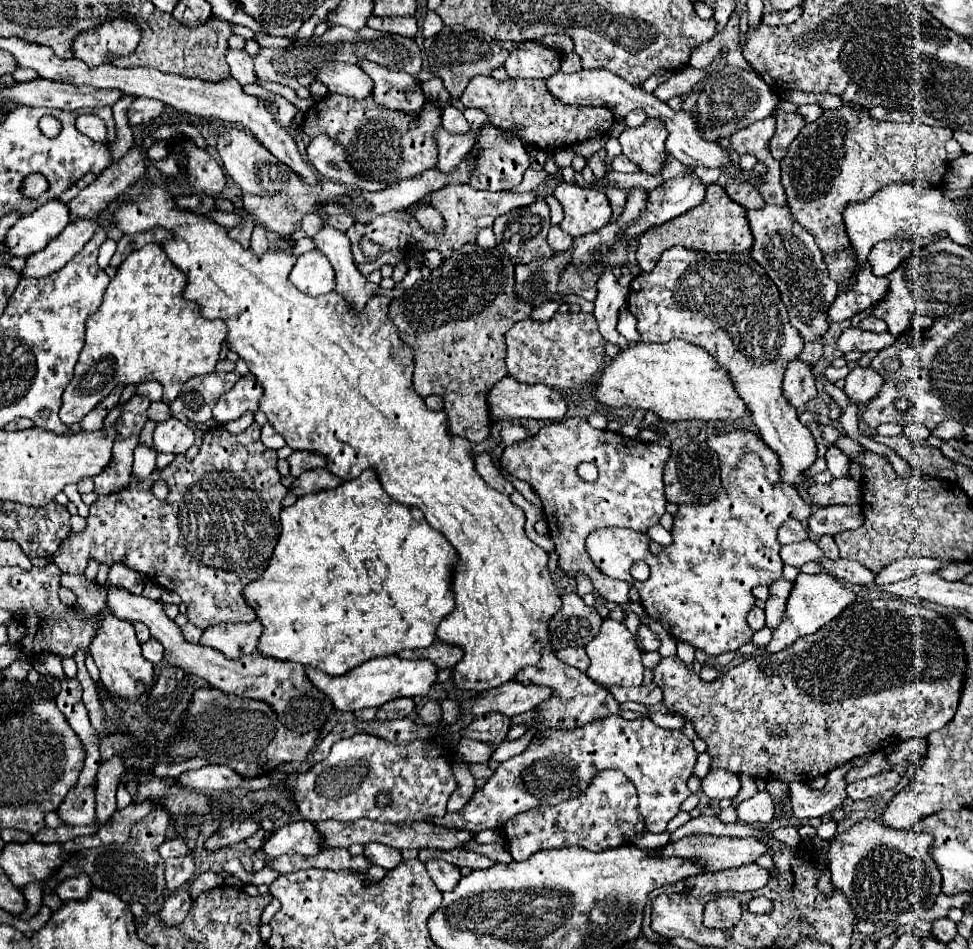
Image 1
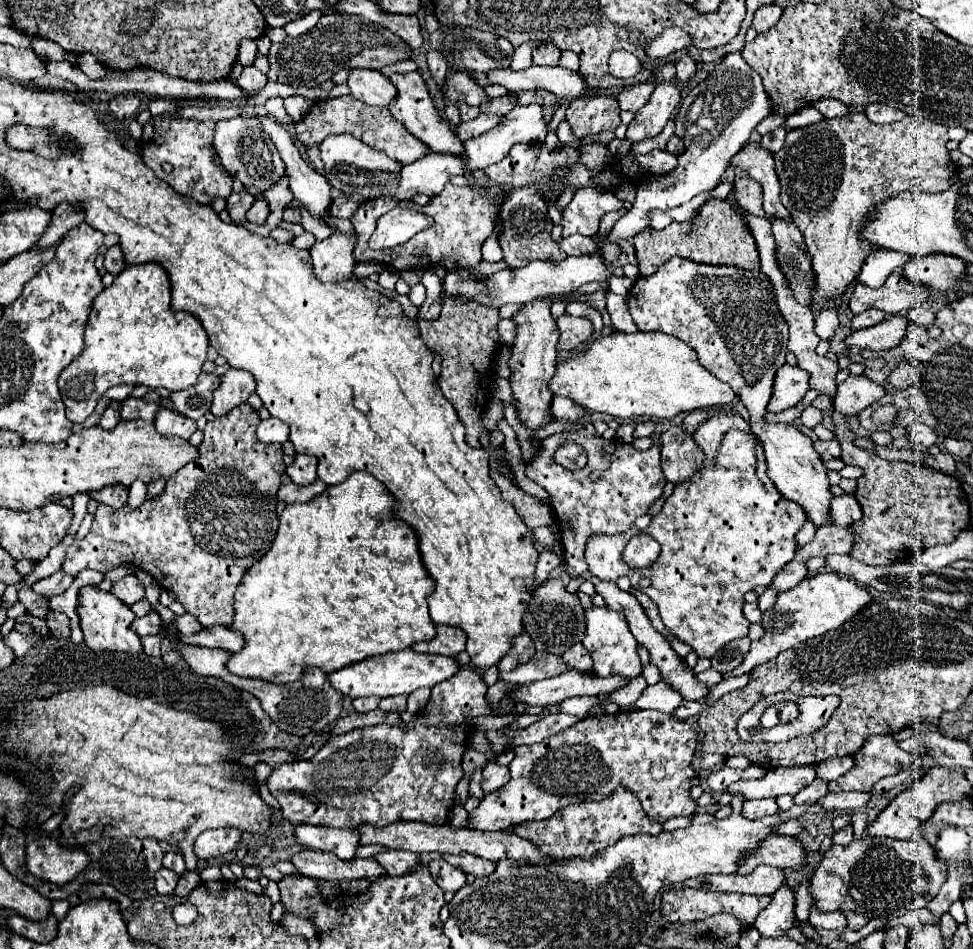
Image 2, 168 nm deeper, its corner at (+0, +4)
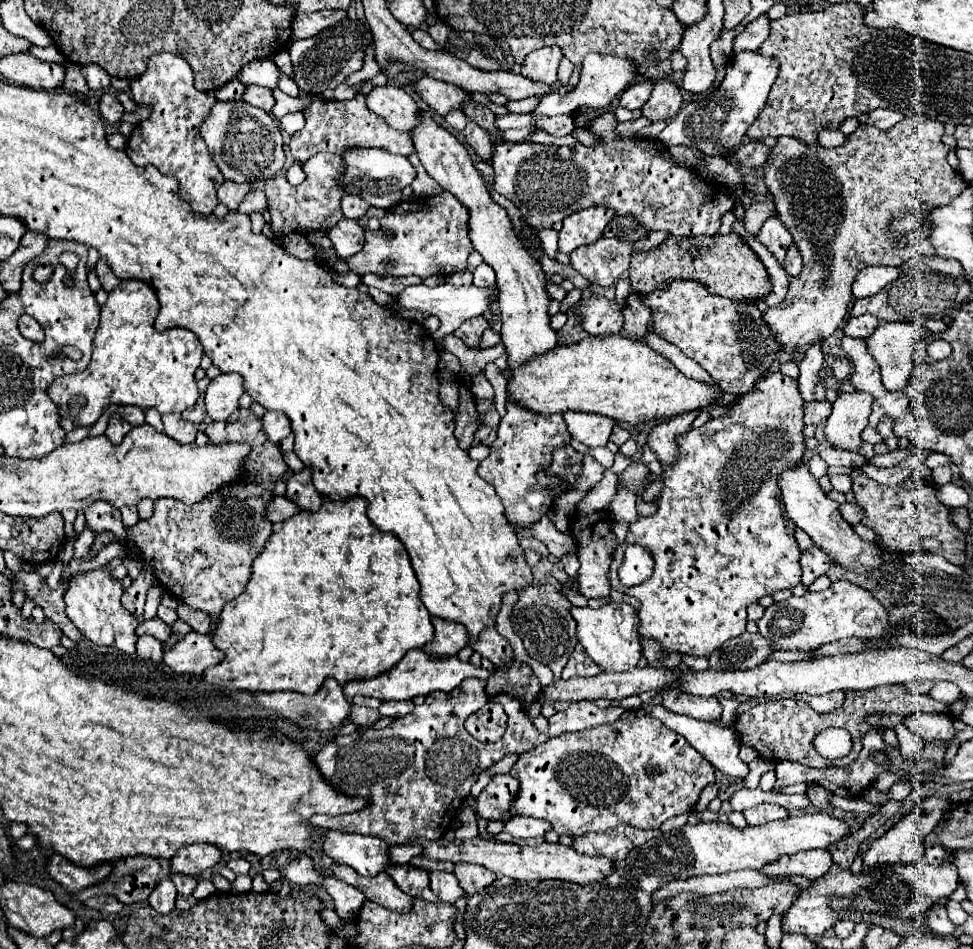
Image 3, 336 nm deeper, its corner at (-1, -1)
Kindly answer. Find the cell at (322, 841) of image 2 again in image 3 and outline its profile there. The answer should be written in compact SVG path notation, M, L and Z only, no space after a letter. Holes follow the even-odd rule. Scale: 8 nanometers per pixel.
M327 832L323 850L337 864L355 868L361 876L377 876L385 872L393 862L389 860L389 844L377 836Z

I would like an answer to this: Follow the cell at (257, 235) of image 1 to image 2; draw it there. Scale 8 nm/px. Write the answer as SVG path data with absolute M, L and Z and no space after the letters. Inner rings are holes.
M258 195L256 201L254 201L254 205L252 205L250 211L248 211L248 221L254 223L254 225L264 225L268 213L270 213L268 201L266 201L262 195Z

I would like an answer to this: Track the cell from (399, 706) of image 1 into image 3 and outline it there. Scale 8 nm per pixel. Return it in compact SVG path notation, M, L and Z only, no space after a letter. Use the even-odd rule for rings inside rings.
M383 702L379 706L379 712L381 712L381 716L399 718L399 716L405 716L405 714L411 713L413 708L415 708L413 702Z

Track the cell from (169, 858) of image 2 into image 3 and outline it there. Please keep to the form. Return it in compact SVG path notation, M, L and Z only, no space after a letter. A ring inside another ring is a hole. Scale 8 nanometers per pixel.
M171 876L171 880L173 880L173 884L177 886L179 894L183 894L183 896L193 894L193 890L195 890L195 886L197 886L197 880L195 880L195 878L189 878L189 876Z

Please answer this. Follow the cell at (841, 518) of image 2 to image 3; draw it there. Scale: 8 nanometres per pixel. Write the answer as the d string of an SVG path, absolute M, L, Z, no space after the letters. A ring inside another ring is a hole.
M841 504L839 512L841 512L843 520L847 520L851 526L855 526L863 518L863 510L857 504Z

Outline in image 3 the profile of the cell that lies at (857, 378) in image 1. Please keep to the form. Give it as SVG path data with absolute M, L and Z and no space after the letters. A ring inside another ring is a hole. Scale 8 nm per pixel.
M839 392L833 412L825 422L825 438L837 450L859 452L861 448L861 432L867 426L867 418L871 414L873 398L865 392L843 394Z

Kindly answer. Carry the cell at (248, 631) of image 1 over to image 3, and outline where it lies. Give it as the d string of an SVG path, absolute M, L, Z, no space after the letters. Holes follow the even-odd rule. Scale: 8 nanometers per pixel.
M189 632L175 646L165 646L163 664L169 666L175 674L203 674L203 670L219 664L223 654L215 648L211 634Z

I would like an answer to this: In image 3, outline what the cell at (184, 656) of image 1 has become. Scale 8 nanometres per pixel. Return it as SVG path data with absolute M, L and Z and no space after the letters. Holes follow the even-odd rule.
M325 680L323 688L313 696L303 696L297 692L271 692L271 694L255 694L255 696L261 706L275 712L283 712L291 722L299 724L301 728L311 728L311 730L321 730L321 732L337 728L349 716L349 710L351 710L347 698L343 696L341 686L335 680Z

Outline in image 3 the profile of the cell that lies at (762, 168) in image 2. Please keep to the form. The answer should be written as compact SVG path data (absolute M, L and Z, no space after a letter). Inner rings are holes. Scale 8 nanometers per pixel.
M775 216L775 218L769 218L763 228L759 230L757 234L757 240L777 258L779 264L783 264L785 260L785 252L787 248L793 244L793 238L791 234L787 232L787 228L783 226L783 222Z

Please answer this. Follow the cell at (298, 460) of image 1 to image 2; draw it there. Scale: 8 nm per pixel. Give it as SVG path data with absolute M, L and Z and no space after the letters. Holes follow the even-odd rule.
M294 455L294 463L286 467L292 483L296 485L310 485L316 481L316 467L318 459L312 455Z

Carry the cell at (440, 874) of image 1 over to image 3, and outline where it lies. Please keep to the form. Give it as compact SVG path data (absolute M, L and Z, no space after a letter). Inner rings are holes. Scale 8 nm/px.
M431 872L429 876L431 876L431 890L439 900L455 904L465 894L453 874L449 874L449 872Z

